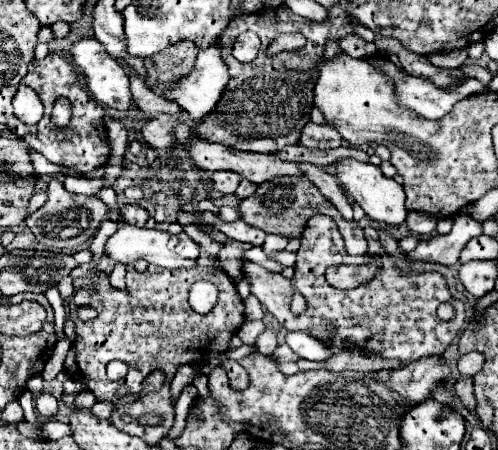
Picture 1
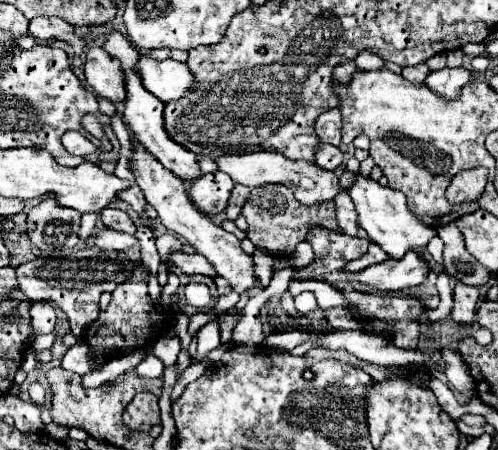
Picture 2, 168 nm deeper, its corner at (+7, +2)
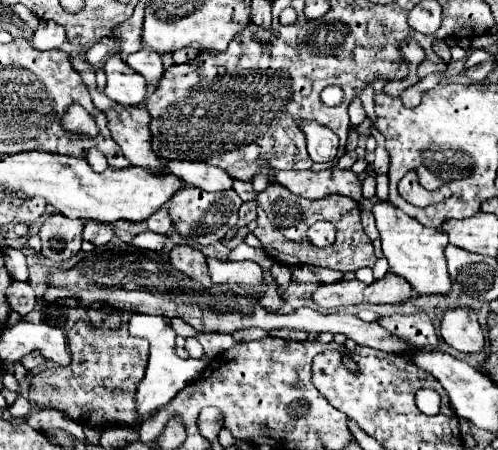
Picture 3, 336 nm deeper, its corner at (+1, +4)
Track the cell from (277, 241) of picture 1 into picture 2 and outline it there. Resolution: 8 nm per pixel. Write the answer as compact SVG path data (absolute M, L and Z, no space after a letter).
M255 248L253 260L255 260L255 266L257 266L259 284L261 284L261 286L267 286L269 280L271 280L271 274L273 274L273 258L271 258L271 254L269 254L267 250Z

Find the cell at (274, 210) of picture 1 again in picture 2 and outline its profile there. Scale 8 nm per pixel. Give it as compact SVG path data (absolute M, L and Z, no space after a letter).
M267 184L267 186L253 188L247 202L243 204L241 214L245 216L245 220L249 224L247 238L255 246L269 250L273 256L289 256L293 252L293 248L305 240L305 234L311 224L319 224L329 230L337 230L333 200L321 202L315 206L303 204L303 212L301 212L301 204L293 196L293 190L283 184Z

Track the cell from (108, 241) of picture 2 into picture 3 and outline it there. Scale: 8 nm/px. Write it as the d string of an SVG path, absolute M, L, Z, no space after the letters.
M143 232L143 234L137 234L133 238L133 246L137 248L145 248L145 250L157 250L157 252L163 252L165 250L165 236L159 236L159 234L153 234L153 232Z

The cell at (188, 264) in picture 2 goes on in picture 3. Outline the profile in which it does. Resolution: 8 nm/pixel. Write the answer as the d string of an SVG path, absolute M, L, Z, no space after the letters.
M207 260L211 280L215 284L263 284L265 282L265 270L251 260L245 262L223 262L223 260Z

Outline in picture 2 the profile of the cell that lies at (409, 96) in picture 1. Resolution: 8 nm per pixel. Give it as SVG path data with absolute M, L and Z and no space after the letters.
M441 68L435 72L429 72L425 78L425 86L445 100L457 100L461 94L461 88L469 82L473 82L475 76L467 68Z

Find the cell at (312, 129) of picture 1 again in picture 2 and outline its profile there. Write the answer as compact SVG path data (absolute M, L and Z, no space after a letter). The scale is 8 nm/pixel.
M319 142L319 148L315 150L315 164L323 166L327 170L335 170L343 162L343 154L337 146L331 146L327 142Z

